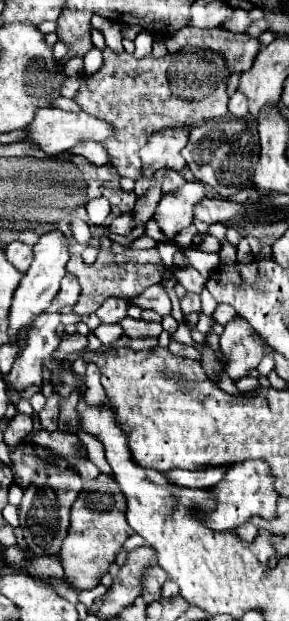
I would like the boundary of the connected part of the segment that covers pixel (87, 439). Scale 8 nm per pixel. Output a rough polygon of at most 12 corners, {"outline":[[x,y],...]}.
{"outline":[[77,432],[89,454],[89,460],[99,472],[113,476],[105,460],[105,448],[93,434]]}

